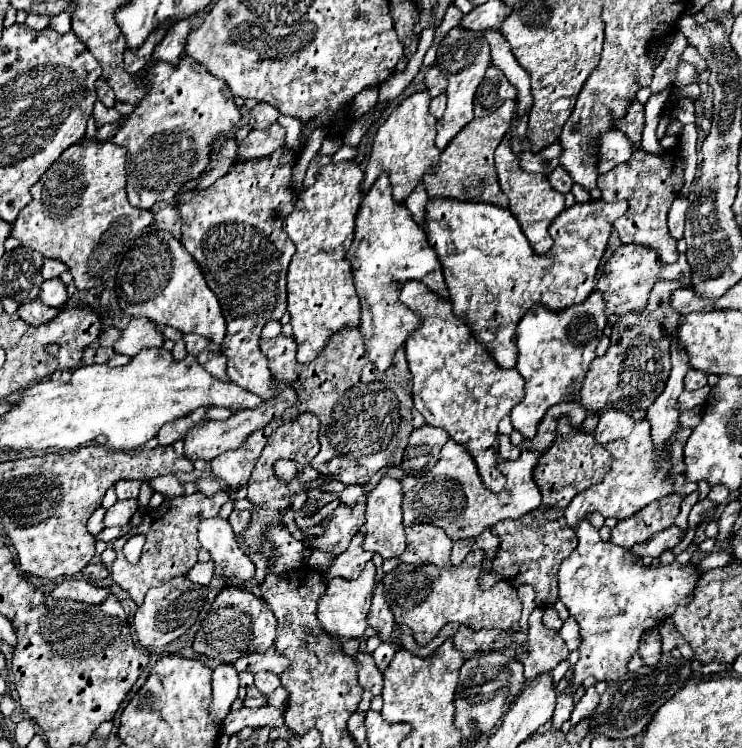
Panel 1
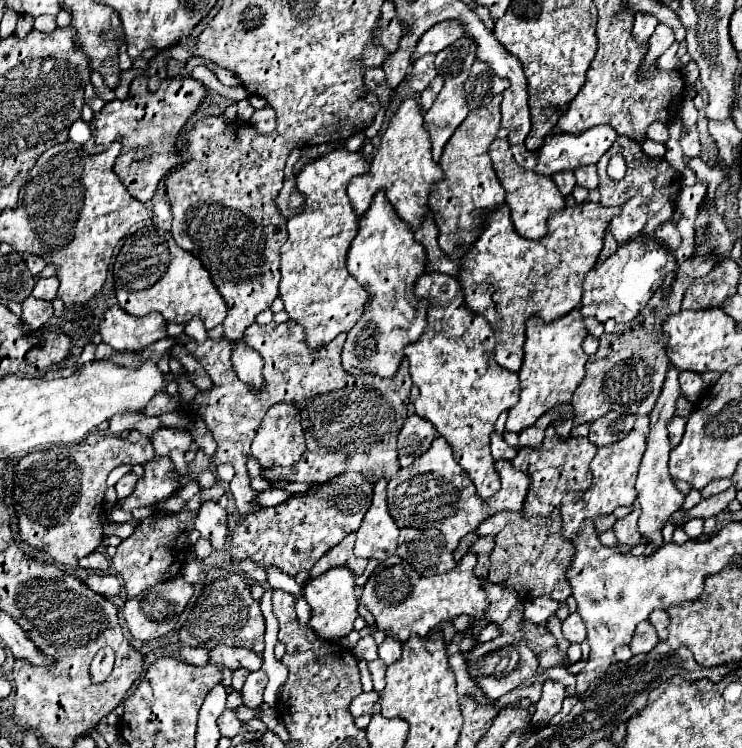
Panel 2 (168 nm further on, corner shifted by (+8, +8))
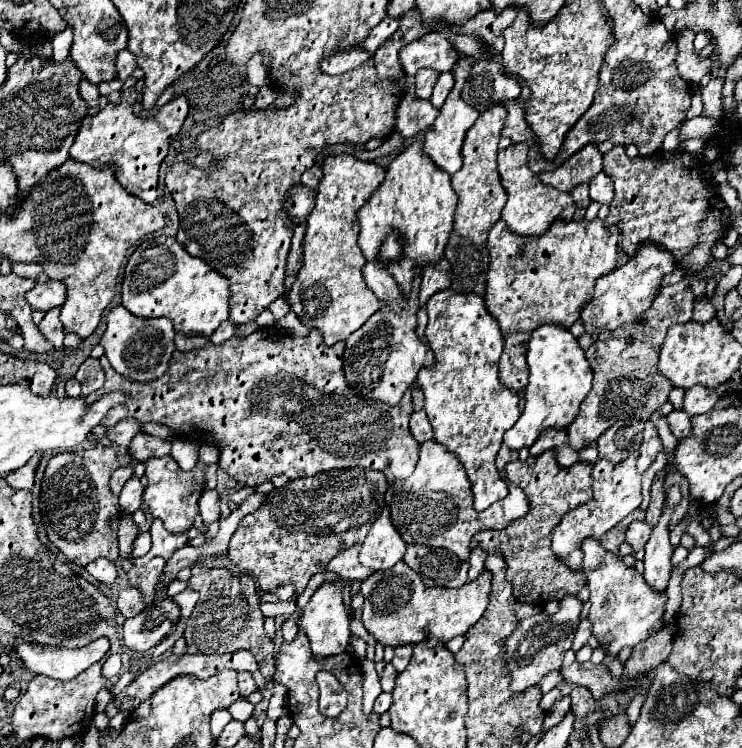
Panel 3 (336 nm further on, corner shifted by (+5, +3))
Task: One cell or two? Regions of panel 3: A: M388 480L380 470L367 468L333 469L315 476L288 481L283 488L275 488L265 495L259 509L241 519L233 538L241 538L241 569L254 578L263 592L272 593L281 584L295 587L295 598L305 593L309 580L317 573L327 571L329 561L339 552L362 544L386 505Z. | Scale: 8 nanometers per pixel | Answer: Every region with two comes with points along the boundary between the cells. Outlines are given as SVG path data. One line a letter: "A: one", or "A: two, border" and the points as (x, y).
A: one

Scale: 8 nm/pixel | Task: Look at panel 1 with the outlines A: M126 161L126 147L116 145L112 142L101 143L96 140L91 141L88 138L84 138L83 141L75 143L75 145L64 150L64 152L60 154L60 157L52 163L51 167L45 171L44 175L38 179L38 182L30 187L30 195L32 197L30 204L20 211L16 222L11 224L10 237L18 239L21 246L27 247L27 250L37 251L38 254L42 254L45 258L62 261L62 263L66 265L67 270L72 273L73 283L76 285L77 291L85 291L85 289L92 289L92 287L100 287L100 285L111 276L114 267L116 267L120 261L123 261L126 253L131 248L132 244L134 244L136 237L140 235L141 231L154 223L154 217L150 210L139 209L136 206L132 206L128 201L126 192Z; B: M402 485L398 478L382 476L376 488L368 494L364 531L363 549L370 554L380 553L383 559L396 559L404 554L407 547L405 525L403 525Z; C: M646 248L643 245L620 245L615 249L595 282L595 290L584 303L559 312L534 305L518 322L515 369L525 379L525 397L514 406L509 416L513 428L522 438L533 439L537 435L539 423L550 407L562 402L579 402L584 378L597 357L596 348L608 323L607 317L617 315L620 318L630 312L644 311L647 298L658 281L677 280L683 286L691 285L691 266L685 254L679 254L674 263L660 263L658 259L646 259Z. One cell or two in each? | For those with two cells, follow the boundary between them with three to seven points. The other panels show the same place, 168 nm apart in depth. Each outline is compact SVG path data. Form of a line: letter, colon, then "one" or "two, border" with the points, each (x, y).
A: one
B: one
C: two, border (595, 290), (601, 294), (605, 303), (604, 313), (606, 317)

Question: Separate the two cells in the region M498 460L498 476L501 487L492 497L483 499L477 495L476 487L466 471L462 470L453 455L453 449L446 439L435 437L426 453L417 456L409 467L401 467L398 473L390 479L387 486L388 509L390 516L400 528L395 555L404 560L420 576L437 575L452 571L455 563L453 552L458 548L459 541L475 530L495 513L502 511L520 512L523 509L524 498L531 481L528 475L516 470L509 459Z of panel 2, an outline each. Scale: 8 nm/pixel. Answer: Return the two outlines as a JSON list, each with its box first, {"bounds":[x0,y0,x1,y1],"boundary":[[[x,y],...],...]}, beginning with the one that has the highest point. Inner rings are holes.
[{"bounds":[387,436,531,552],"boundary":[[[441,436],[435,437],[426,450],[426,453],[417,456],[414,463],[409,467],[401,467],[398,473],[390,479],[387,486],[388,509],[390,516],[398,525],[398,528],[413,527],[416,529],[427,529],[434,527],[442,533],[445,538],[445,545],[450,552],[454,552],[458,548],[459,541],[470,532],[475,530],[495,513],[502,511],[520,512],[523,509],[524,498],[528,489],[530,489],[531,481],[528,475],[516,470],[509,459],[498,460],[498,476],[500,477],[501,487],[492,497],[483,499],[477,495],[476,487],[466,471],[462,470],[460,464],[457,463],[453,455],[453,449],[450,447],[446,439]]]},{"bounds":[395,527,457,576],"boundary":[[[434,527],[400,529],[395,555],[403,559],[420,576],[448,573],[457,565],[453,552],[445,545],[442,533]]]}]

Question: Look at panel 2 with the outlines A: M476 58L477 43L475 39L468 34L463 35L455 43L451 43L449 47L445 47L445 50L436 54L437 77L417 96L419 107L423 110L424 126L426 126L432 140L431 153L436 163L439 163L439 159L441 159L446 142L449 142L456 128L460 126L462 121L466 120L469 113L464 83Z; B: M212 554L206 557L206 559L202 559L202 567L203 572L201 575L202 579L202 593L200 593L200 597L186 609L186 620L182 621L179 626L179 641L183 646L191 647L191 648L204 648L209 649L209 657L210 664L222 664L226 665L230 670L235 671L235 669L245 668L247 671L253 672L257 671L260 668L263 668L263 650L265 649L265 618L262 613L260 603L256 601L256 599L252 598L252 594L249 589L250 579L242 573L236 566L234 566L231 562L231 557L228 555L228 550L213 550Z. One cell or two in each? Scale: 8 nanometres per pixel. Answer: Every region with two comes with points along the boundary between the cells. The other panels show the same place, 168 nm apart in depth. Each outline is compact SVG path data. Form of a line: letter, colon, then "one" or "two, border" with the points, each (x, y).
A: two, border (437, 74), (443, 79), (443, 85), (432, 104), (423, 112)
B: two, border (210, 650), (219, 644), (226, 644), (243, 646), (261, 655)

